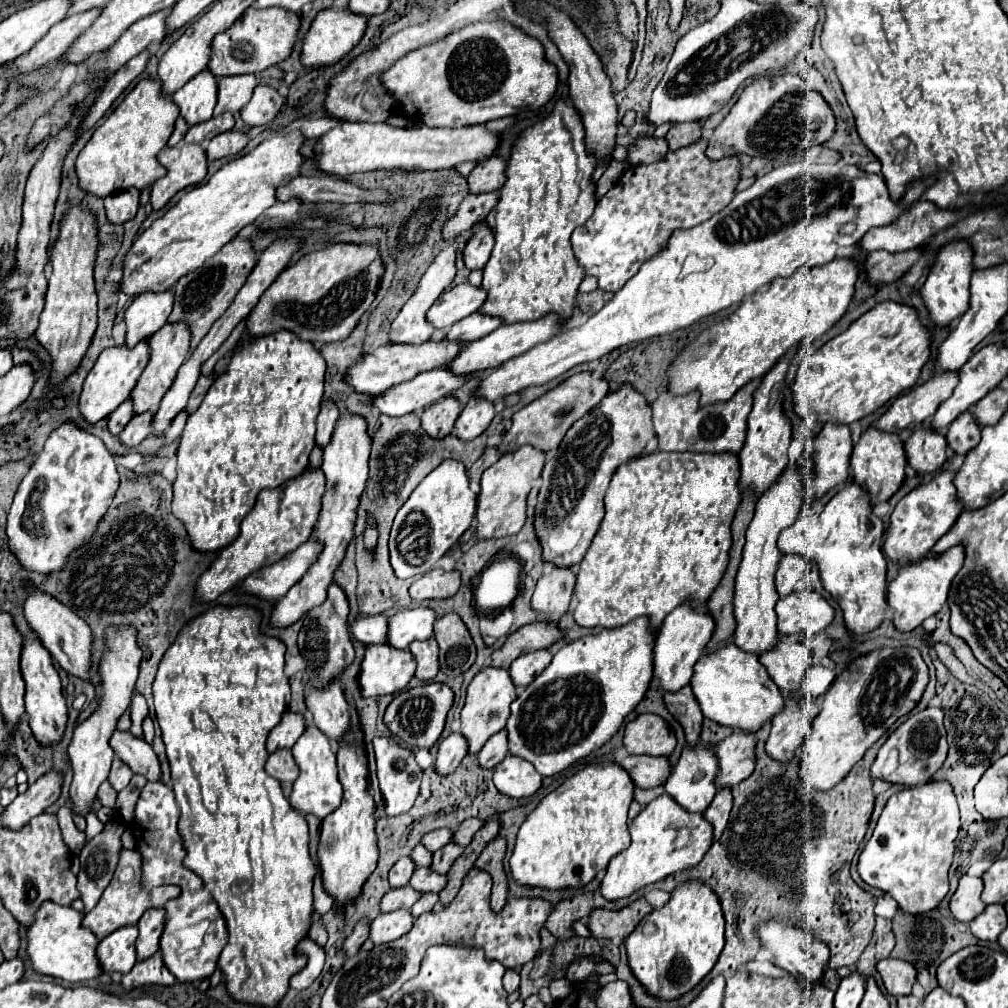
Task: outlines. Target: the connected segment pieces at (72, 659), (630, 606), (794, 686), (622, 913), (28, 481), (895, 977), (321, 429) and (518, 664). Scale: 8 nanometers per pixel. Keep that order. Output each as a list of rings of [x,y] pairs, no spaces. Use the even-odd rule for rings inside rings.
[[[35,586],[25,588],[27,590],[27,598],[25,598],[25,618],[29,622],[29,626],[37,632],[41,644],[51,652],[53,660],[57,660],[61,664],[61,668],[65,668],[69,674],[79,676],[79,678],[87,678],[87,670],[91,664],[91,630],[85,624],[85,620],[81,620],[71,608],[67,608],[65,604],[61,604],[59,600],[55,600],[53,596],[49,596],[47,592],[37,590]]]
[[[655,452],[655,454],[647,454],[647,456],[637,456],[631,458],[629,462],[621,464],[611,480],[609,492],[605,496],[605,518],[599,526],[599,532],[595,534],[585,558],[579,562],[579,572],[577,572],[577,584],[575,584],[575,596],[579,600],[577,608],[575,608],[575,622],[587,628],[593,626],[603,626],[603,628],[613,628],[613,626],[621,626],[627,624],[639,616],[649,616],[651,624],[655,628],[659,628],[665,620],[665,616],[669,612],[673,612],[685,598],[693,598],[697,604],[705,602],[711,592],[717,588],[717,584],[721,582],[727,564],[729,564],[729,550],[733,546],[733,538],[731,538],[731,522],[735,518],[735,512],[741,504],[741,488],[739,488],[739,458],[733,452],[683,452],[683,454],[665,454],[665,452]],[[687,462],[693,464],[693,468],[687,468]]]
[[[787,634],[777,636],[777,644],[759,656],[771,680],[785,692],[797,692],[811,666],[811,650],[801,642],[791,642]]]
[[[645,898],[635,900],[633,904],[621,908],[621,910],[605,910],[595,908],[589,914],[587,928],[597,938],[611,938],[611,940],[623,940],[633,932],[633,928],[651,912],[653,908],[647,904]]]
[[[67,420],[51,432],[43,452],[21,480],[7,518],[9,548],[21,564],[37,572],[63,568],[69,552],[89,540],[97,520],[107,512],[119,486],[113,454],[105,444]]]
[[[885,958],[877,964],[877,970],[879,970],[889,994],[893,994],[893,996],[911,994],[911,986],[917,980],[917,970],[909,962]]]
[[[325,400],[321,404],[321,412],[317,416],[317,444],[325,446],[329,442],[331,432],[333,432],[333,424],[337,422],[337,416],[339,416],[337,404],[333,400]]]
[[[535,650],[529,654],[521,654],[517,660],[513,660],[509,672],[515,682],[515,686],[527,686],[529,682],[539,676],[539,672],[551,664],[551,652],[549,650]]]

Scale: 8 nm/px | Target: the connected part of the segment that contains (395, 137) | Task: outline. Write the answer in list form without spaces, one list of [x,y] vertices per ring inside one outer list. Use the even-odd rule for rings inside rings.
[[[343,122],[327,132],[315,150],[319,152],[317,164],[327,174],[347,176],[371,170],[443,170],[459,166],[467,160],[483,160],[495,152],[499,136],[483,126],[467,128],[397,128],[389,124],[359,124]]]

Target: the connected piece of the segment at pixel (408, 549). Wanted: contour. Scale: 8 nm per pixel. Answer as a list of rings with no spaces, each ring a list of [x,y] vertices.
[[[443,460],[409,496],[397,512],[389,538],[391,564],[399,578],[421,576],[449,552],[459,536],[471,526],[475,514],[475,494],[469,488],[465,466],[459,460]]]

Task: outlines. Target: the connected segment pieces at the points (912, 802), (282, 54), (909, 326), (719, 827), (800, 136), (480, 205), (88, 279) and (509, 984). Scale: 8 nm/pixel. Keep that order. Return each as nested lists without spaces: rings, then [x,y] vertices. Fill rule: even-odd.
[[[931,780],[895,792],[859,856],[859,874],[867,884],[889,892],[901,910],[913,914],[929,912],[949,892],[947,872],[953,862],[957,832],[959,808],[953,786],[947,780]]]
[[[249,8],[243,12],[237,22],[231,24],[225,32],[217,34],[211,42],[211,60],[207,64],[207,70],[213,72],[215,78],[221,76],[235,76],[235,74],[255,74],[263,72],[265,68],[283,62],[297,40],[299,30],[299,16],[293,12],[287,12],[283,8]]]
[[[895,300],[875,304],[851,322],[843,334],[799,362],[791,388],[797,414],[811,422],[851,424],[879,410],[885,402],[915,386],[923,366],[931,358],[931,342],[933,334],[921,324],[913,306],[903,306]]]
[[[719,788],[719,792],[715,794],[711,806],[705,810],[705,818],[713,824],[713,840],[717,840],[721,836],[721,832],[727,826],[729,820],[729,812],[733,808],[733,792],[731,788]]]
[[[767,74],[757,76],[745,90],[739,94],[735,106],[725,116],[725,120],[715,128],[713,138],[709,140],[707,156],[717,160],[727,154],[749,154],[749,156],[765,156],[771,160],[781,158],[793,158],[803,152],[807,152],[813,146],[821,146],[835,134],[835,116],[829,104],[825,104],[825,98],[819,96],[817,90],[811,90],[809,84],[799,74]]]
[[[489,192],[489,194],[481,194],[481,196],[469,194],[463,200],[457,214],[445,224],[443,236],[453,238],[455,234],[461,234],[461,232],[469,230],[473,224],[483,222],[487,218],[487,214],[493,210],[495,202],[497,202],[497,192]]]
[[[69,208],[61,232],[51,248],[51,266],[53,274],[49,278],[49,290],[45,294],[45,308],[39,318],[39,328],[35,332],[37,340],[51,352],[53,370],[51,382],[57,384],[73,370],[77,370],[81,358],[87,352],[87,346],[97,328],[97,294],[93,282],[93,262],[97,250],[97,230],[95,216],[87,208]]]
[[[507,970],[505,972],[505,976],[503,976],[503,984],[505,984],[505,990],[509,992],[509,994],[513,994],[517,988],[519,988],[519,972],[515,972],[515,970]]]

